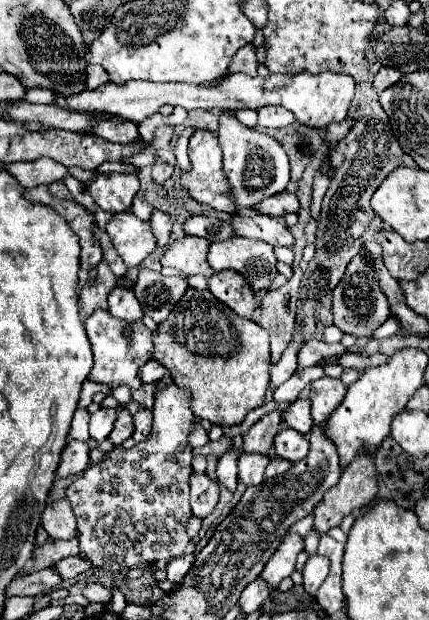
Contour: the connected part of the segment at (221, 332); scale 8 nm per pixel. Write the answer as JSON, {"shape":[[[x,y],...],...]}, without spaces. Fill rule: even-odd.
{"shape":[[[189,287],[169,317],[157,325],[157,331],[153,333],[153,345],[153,359],[169,369],[179,389],[191,393],[191,411],[195,417],[207,419],[209,423],[221,427],[237,425],[245,419],[247,411],[263,405],[271,367],[267,331],[261,325],[235,315],[227,305],[219,303],[209,289],[197,291]]]}

